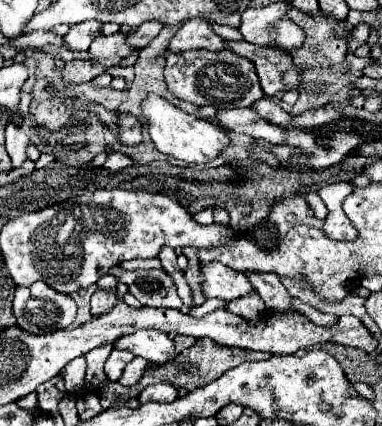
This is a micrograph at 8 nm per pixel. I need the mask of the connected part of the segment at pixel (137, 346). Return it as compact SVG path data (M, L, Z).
M138 329L130 335L122 335L114 341L114 349L130 351L134 355L144 357L150 363L168 363L176 359L174 343L168 333L158 329Z

